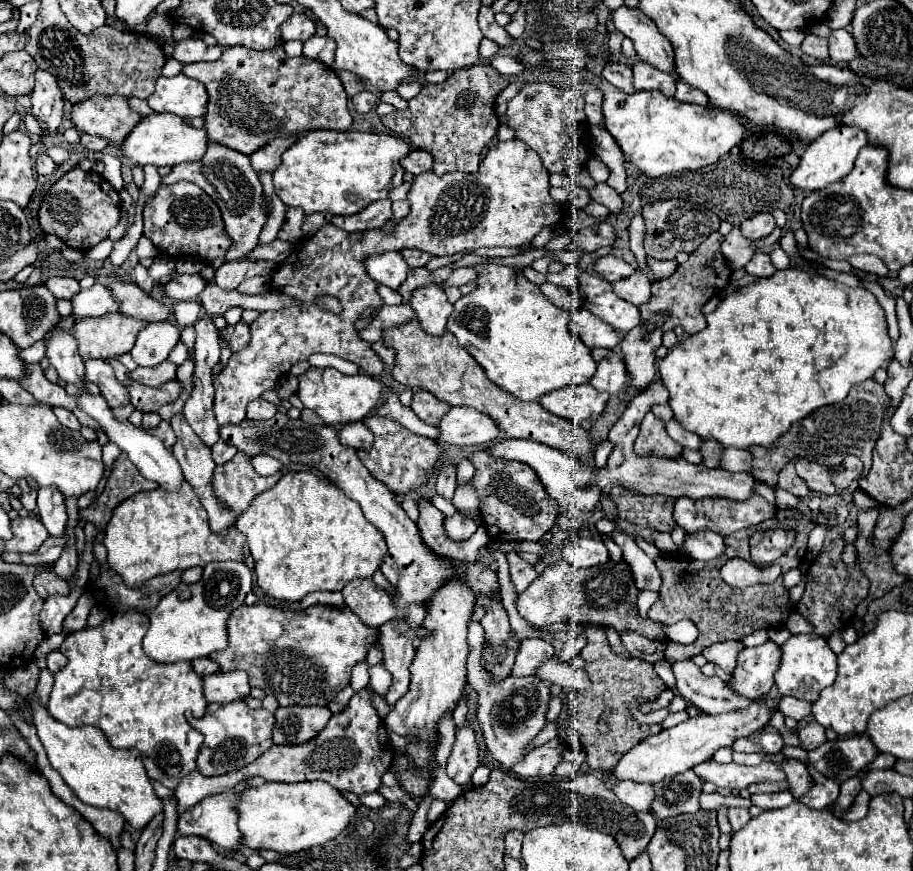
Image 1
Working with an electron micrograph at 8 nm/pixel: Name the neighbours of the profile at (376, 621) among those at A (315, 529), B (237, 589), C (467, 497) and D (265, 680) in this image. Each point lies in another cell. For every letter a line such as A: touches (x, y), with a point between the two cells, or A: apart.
A: touches (355, 579)
B: apart
C: apart
D: touches (360, 618)

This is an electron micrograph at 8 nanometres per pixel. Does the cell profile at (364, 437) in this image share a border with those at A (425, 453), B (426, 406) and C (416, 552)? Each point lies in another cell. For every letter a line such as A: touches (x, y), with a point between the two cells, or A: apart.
A: touches (372, 434)
B: apart
C: touches (344, 443)

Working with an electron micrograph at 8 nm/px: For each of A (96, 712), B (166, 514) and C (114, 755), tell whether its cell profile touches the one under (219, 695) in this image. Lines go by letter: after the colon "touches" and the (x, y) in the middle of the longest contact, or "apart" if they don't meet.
A: touches (202, 691)
B: apart
C: apart

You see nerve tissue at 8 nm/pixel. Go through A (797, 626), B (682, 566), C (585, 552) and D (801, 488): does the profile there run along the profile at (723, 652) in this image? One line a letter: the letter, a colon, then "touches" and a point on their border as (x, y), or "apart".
A: apart
B: touches (719, 642)
C: apart
D: apart

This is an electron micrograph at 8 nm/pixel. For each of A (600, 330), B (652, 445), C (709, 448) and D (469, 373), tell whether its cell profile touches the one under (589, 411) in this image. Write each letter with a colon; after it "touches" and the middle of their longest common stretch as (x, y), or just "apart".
A: apart
B: apart
C: apart
D: touches (558, 415)

